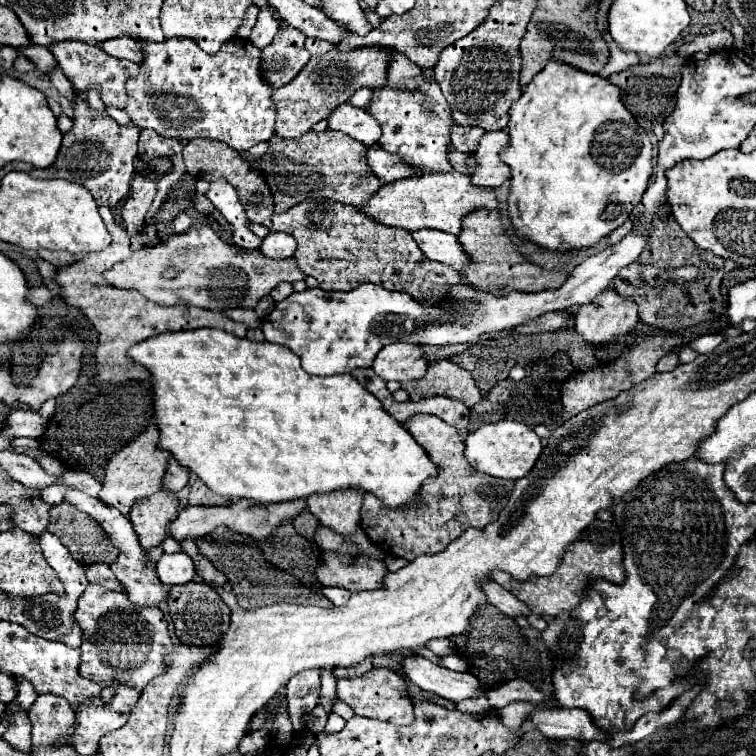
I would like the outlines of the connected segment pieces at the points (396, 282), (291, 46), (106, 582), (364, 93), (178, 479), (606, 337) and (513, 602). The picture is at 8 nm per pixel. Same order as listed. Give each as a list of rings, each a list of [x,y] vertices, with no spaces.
[[[308,200],[296,204],[284,214],[272,216],[274,230],[288,232],[296,238],[296,262],[300,270],[318,280],[322,290],[348,292],[360,284],[378,284],[386,290],[406,292],[422,306],[436,306],[448,300],[448,288],[462,284],[468,286],[466,278],[458,270],[428,260],[410,232],[392,228],[368,220],[358,208],[330,200]]]
[[[294,28],[278,30],[278,34],[274,36],[272,44],[268,44],[262,52],[260,52],[260,72],[266,84],[270,84],[272,88],[280,88],[284,84],[288,84],[290,80],[294,79],[302,68],[308,63],[311,55],[305,48],[306,36],[304,33]]]
[[[90,564],[86,568],[86,578],[90,584],[100,584],[106,590],[116,590],[116,592],[126,592],[124,586],[116,580],[108,564]]]
[[[360,88],[360,92],[356,92],[356,96],[352,96],[350,104],[358,106],[358,108],[368,108],[372,102],[372,90],[370,88]]]
[[[170,458],[170,464],[168,464],[168,470],[162,478],[162,488],[168,490],[168,492],[180,492],[186,484],[188,484],[188,474],[190,470],[176,464],[174,458]]]
[[[606,288],[600,296],[596,296],[596,300],[578,308],[574,330],[592,344],[604,344],[628,334],[636,322],[636,302],[620,296],[612,288]]]
[[[484,580],[480,582],[480,590],[486,594],[486,600],[488,604],[496,606],[498,610],[502,610],[504,614],[516,618],[518,614],[524,614],[528,616],[530,610],[526,610],[526,604],[522,604],[514,594],[510,594],[508,590],[500,588],[500,584],[496,582],[490,582],[490,580]]]

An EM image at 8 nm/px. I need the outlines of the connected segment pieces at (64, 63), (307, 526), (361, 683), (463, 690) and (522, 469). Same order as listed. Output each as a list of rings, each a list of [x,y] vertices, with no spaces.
[[[64,40],[64,42],[50,44],[48,50],[54,54],[54,58],[58,62],[58,68],[68,76],[68,80],[72,82],[72,86],[76,90],[84,92],[90,84],[100,84],[102,86],[102,100],[104,100],[104,104],[112,104],[116,108],[124,108],[124,104],[128,102],[124,84],[126,84],[126,80],[130,76],[136,76],[138,64],[134,64],[130,60],[112,58],[106,52],[100,52],[100,48],[84,44],[84,42],[78,42],[78,40]]]
[[[308,510],[300,512],[298,516],[294,516],[294,518],[292,518],[292,524],[294,524],[294,528],[296,528],[304,538],[312,538],[314,532],[316,532],[316,528],[318,528],[318,520],[316,520]]]
[[[372,668],[370,672],[366,672],[360,678],[338,680],[336,696],[338,696],[338,700],[346,702],[354,710],[354,714],[358,714],[358,716],[378,718],[378,720],[386,720],[392,724],[410,724],[414,718],[412,700],[408,696],[404,678],[388,668]]]
[[[412,654],[402,662],[402,672],[410,682],[420,686],[422,690],[434,692],[452,702],[460,702],[484,692],[476,676],[468,672],[452,672],[418,654]]]
[[[500,420],[496,424],[484,424],[476,432],[468,434],[464,454],[472,468],[476,468],[478,472],[504,480],[520,480],[530,474],[536,460],[540,458],[542,442],[536,436],[536,432],[526,424],[514,420]]]

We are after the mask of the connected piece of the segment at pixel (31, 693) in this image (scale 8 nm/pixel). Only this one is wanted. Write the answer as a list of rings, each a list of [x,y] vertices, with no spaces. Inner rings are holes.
[[[16,676],[16,682],[18,682],[18,706],[20,706],[20,710],[28,712],[28,708],[32,706],[32,702],[36,700],[38,694],[36,694],[34,686],[28,680],[24,680],[22,676]]]

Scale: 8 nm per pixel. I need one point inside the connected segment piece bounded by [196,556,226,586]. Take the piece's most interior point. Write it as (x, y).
(209, 574)

